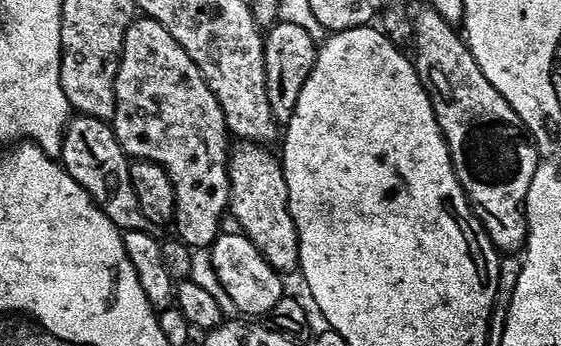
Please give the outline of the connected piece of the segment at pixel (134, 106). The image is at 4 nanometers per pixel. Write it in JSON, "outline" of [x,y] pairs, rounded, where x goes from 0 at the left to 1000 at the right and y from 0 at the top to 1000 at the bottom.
{"outline":[[[241,52],[221,87],[221,127],[214,150],[212,199],[205,220],[205,332],[201,367],[209,410],[241,462],[280,468],[301,503],[312,564],[312,630],[317,691],[339,720],[374,717],[394,671],[390,633],[406,610],[410,526],[405,509],[408,448],[408,361],[394,306],[373,260],[358,202],[330,156],[330,145],[287,75],[267,52]]]}

